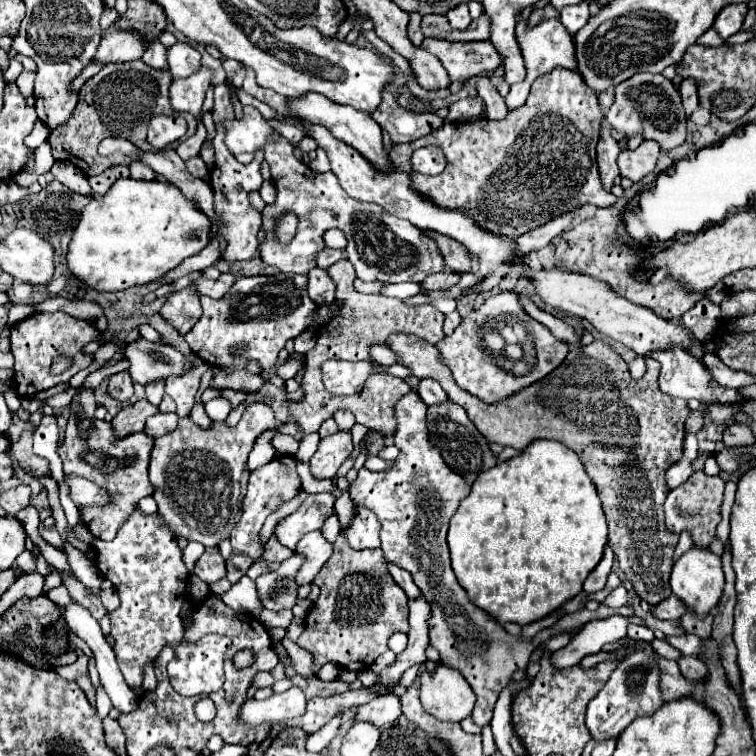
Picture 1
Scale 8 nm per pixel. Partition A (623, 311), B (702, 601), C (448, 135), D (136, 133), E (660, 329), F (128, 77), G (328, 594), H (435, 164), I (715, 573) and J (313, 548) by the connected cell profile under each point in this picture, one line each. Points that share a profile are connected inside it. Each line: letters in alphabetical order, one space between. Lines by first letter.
A E
B I
C
D F
G
H
J

